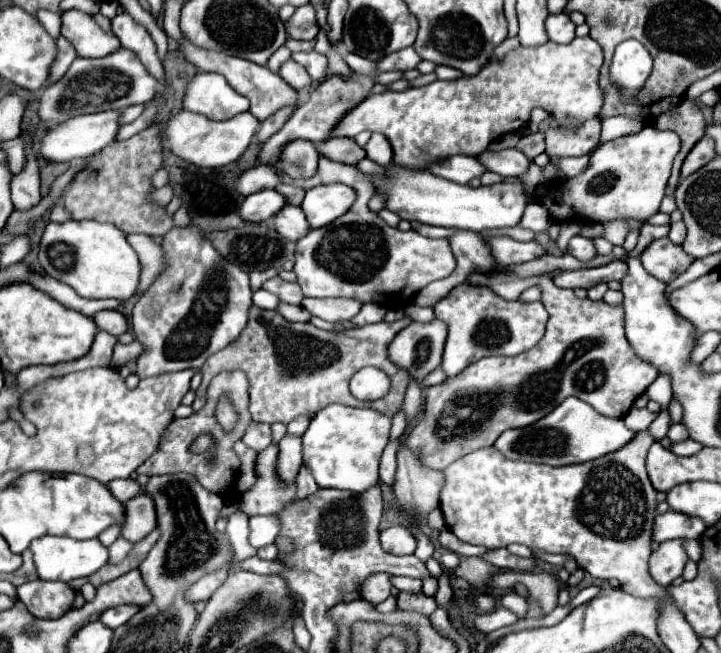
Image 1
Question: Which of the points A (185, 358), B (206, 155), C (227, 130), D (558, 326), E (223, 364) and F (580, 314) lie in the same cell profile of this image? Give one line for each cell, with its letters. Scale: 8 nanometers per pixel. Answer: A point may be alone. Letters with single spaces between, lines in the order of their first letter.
A
B C
D F
E

